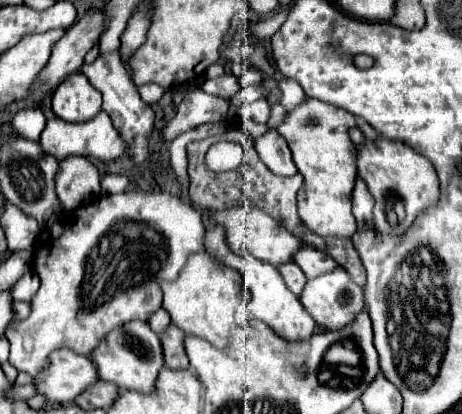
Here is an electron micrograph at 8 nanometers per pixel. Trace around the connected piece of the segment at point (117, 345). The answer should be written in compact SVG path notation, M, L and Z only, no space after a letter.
M130 321L112 329L88 357L98 369L98 379L142 393L152 391L156 375L162 369L162 347L158 333L154 333L144 321Z

